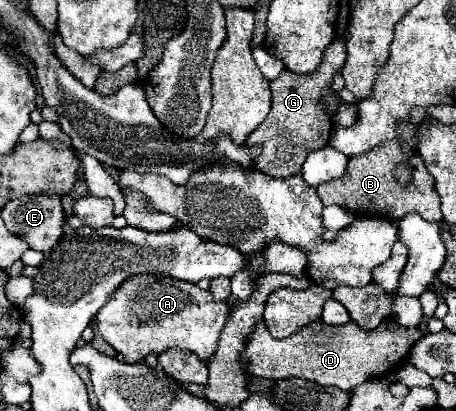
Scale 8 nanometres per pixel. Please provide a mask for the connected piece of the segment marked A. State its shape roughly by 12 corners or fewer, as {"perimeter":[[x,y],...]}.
{"perimeter":[[126,280],[96,314],[126,362],[168,348],[210,360],[230,316],[210,290]]}

